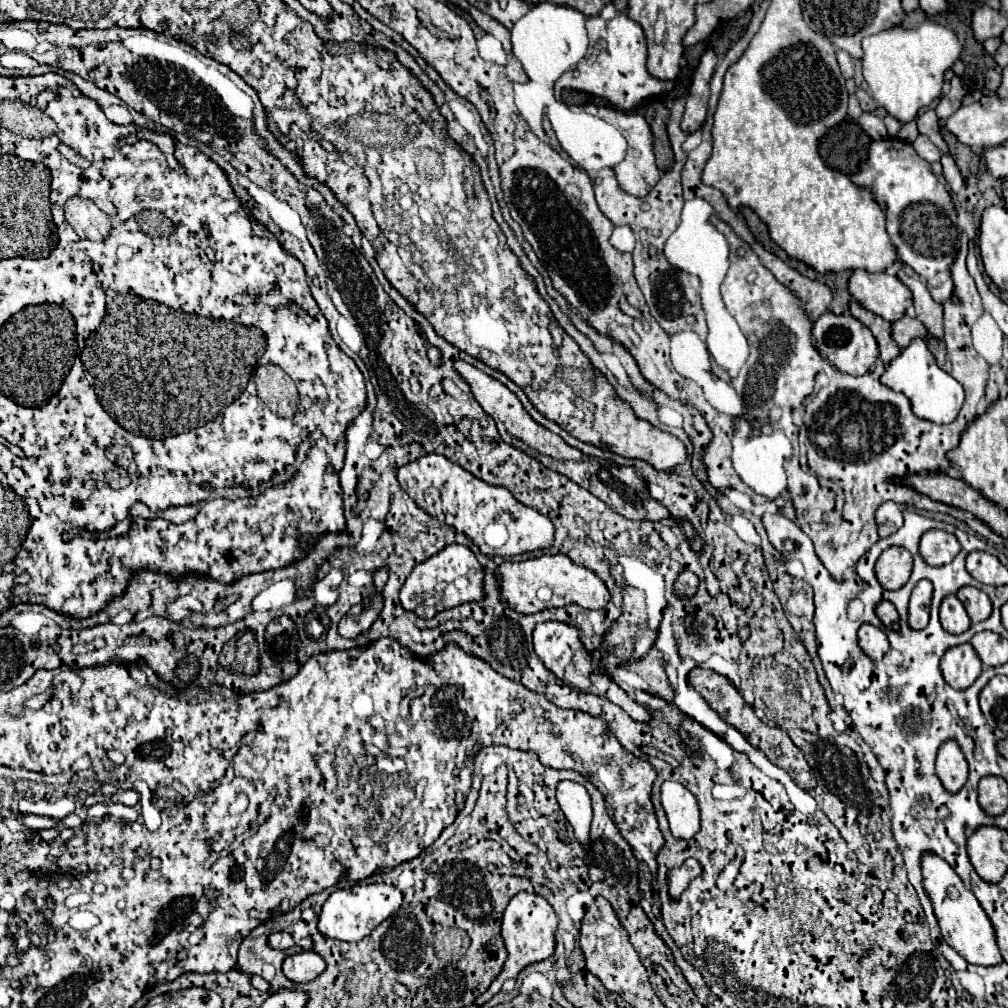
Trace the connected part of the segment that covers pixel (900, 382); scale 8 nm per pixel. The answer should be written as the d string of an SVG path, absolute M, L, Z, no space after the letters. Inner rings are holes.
M919 338L913 340L905 350L901 350L901 354L897 358L893 358L885 366L885 372L881 376L881 384L889 386L895 392L905 394L907 400L911 402L913 414L919 418L931 420L935 424L951 424L963 406L961 384L935 364L933 354L927 350L925 342Z

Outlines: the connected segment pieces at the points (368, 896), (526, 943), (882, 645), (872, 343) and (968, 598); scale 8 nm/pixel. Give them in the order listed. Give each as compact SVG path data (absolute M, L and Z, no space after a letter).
M357 884L353 888L335 890L323 904L319 916L319 932L333 940L359 942L361 938L369 936L375 926L379 926L393 912L397 912L401 902L403 902L401 890L389 884Z
M519 892L511 898L503 912L501 920L501 936L505 940L507 952L527 952L527 964L545 960L555 950L555 930L557 930L557 914L551 904L533 892Z
M863 624L859 628L859 646L871 660L881 660L889 650L889 640L879 628Z
M825 312L825 316L819 316L813 322L813 330L811 330L813 338L817 340L817 350L819 354L829 360L837 370L851 374L851 376L861 376L865 372L869 372L879 356L879 348L877 348L877 340L871 334L871 330L867 326L863 326L859 320L855 320L851 314L831 314Z
M963 586L963 588L957 590L955 596L957 596L957 598L961 600L961 604L965 606L965 610L967 610L967 614L969 614L969 618L971 618L973 624L975 624L975 622L981 622L981 620L985 620L985 618L989 618L993 606L991 606L989 596L987 596L983 590L973 588L973 586Z

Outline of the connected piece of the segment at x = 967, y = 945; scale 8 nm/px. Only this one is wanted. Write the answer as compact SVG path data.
M925 854L925 860L921 860L923 868L923 886L933 902L933 910L941 928L941 934L945 942L957 950L969 964L981 964L981 966L997 966L1003 962L995 928L981 908L979 900L973 896L971 890L967 890L961 882L961 878L953 872L953 868L941 860L939 856Z

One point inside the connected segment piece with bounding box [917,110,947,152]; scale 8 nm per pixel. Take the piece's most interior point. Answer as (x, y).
(927, 123)

